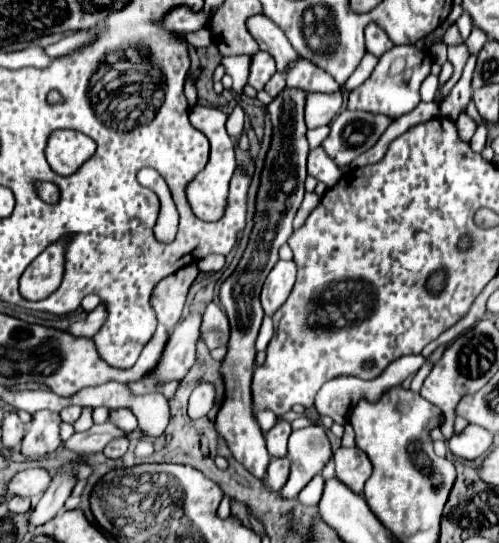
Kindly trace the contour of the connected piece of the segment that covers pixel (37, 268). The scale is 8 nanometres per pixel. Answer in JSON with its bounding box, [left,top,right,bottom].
[21,240,65,301]

